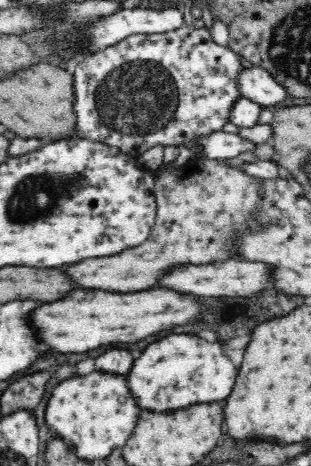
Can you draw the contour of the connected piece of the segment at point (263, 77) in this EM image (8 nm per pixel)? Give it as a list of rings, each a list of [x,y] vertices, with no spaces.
[[[259,67],[243,68],[235,80],[241,96],[252,100],[261,107],[277,106],[289,95],[267,70]]]

